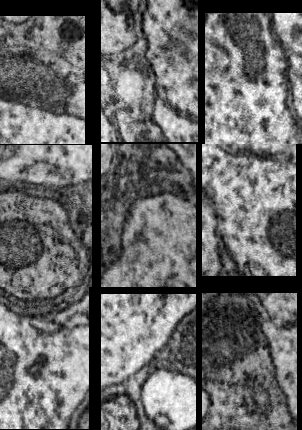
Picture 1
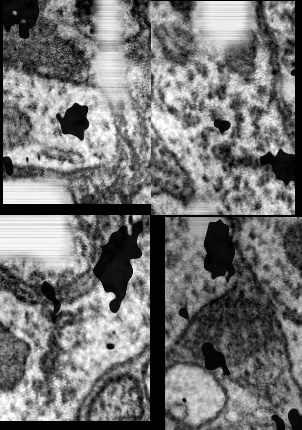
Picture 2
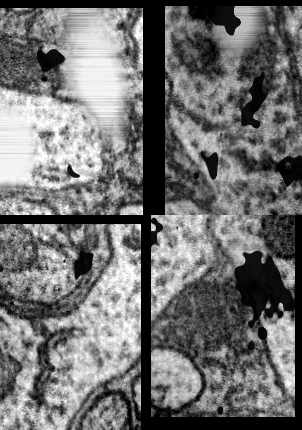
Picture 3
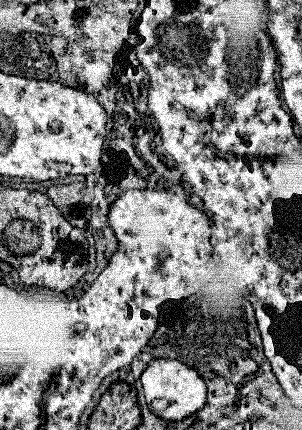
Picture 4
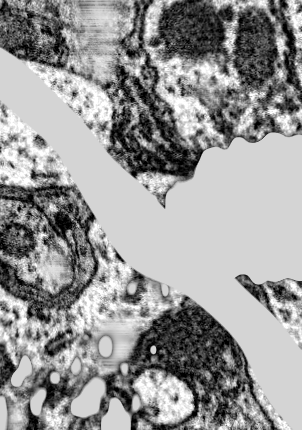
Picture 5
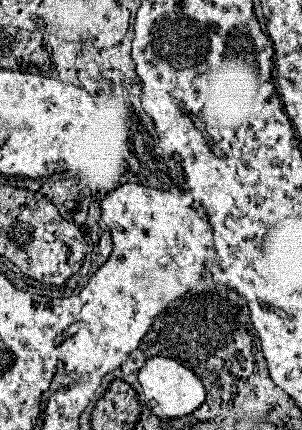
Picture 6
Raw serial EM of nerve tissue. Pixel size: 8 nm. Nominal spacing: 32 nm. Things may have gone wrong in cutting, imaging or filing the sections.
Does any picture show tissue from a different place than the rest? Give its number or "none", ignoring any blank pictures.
none

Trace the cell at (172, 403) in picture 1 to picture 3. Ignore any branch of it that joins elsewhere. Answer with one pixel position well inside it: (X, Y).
(163, 367)

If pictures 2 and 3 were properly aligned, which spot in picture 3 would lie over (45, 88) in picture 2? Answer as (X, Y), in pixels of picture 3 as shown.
(34, 107)

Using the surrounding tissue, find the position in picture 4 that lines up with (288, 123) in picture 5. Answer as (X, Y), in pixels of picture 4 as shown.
(273, 138)

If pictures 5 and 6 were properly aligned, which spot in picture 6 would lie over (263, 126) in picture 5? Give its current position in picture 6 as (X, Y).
(248, 141)

